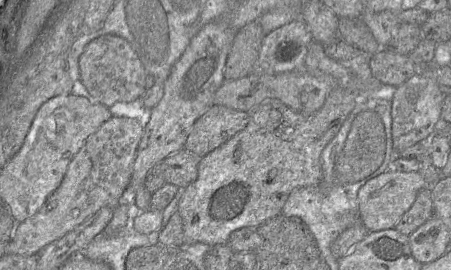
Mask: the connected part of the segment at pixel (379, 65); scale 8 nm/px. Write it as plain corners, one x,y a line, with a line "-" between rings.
379,49
369,61
372,75
387,85
399,86
418,72
418,68
407,55

